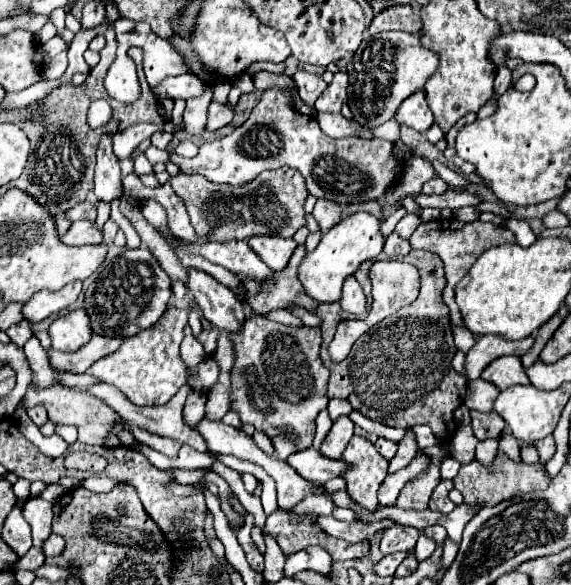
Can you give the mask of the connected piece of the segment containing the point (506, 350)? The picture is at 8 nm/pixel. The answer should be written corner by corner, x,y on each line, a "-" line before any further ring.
496,335
478,337
476,345
466,353
466,361
464,361
466,379
468,381
478,379
480,373
484,371
484,367
490,365
498,357
524,355
532,347
532,343
534,343
532,335
528,335
524,339
518,339
518,341
506,341
506,339
496,337

